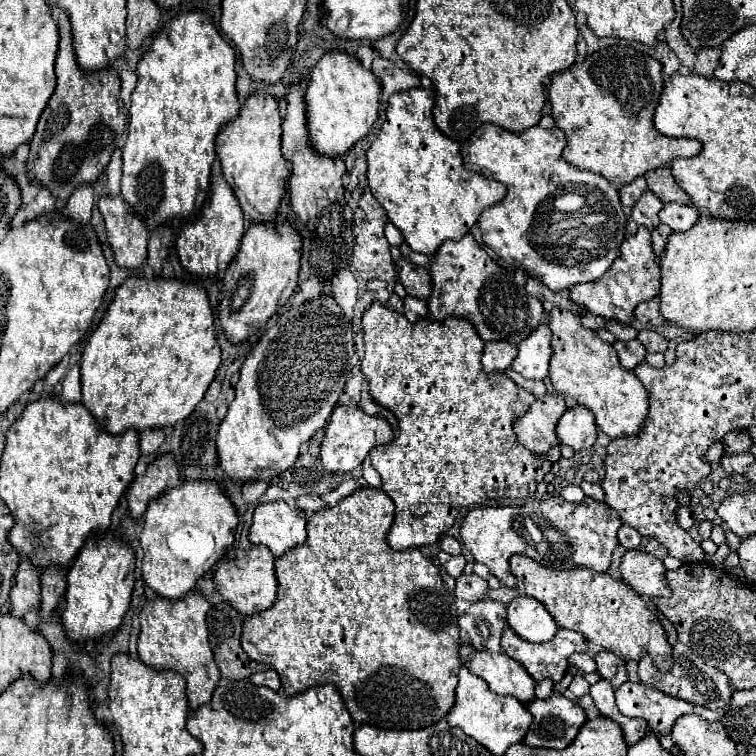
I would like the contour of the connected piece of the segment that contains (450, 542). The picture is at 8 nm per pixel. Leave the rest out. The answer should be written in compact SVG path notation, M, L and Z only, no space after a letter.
M445 536L445 538L441 540L441 550L447 552L447 554L451 554L451 556L459 556L459 554L461 554L461 544L459 544L455 538Z

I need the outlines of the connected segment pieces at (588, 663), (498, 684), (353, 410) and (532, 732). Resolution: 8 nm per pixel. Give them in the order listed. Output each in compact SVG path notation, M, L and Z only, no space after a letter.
M571 654L567 664L581 670L581 672L595 672L595 660L589 658L587 654Z
M473 648L473 656L465 666L479 678L483 678L489 688L497 694L515 696L521 704L535 698L535 680L527 676L527 670L509 658L505 652L489 652Z
M337 406L333 410L327 430L325 430L325 440L321 444L321 462L325 470L337 474L337 472L351 472L355 470L369 454L371 448L379 444L391 444L391 430L389 424L383 418L375 418L365 414L359 406Z
M551 694L545 700L527 704L533 722L523 738L527 746L561 750L573 742L585 722L585 712L579 704L567 700L563 694Z

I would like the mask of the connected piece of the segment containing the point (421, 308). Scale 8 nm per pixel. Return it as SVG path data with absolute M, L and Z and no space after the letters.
M407 296L403 302L405 302L405 318L409 318L409 322L417 322L417 320L429 316L427 302L425 302L425 300L419 300L419 298L411 298L411 296Z

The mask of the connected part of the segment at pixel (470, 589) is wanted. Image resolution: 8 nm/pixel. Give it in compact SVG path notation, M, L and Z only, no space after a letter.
M461 574L455 584L455 596L467 602L477 602L487 596L487 580L479 578L477 574Z

